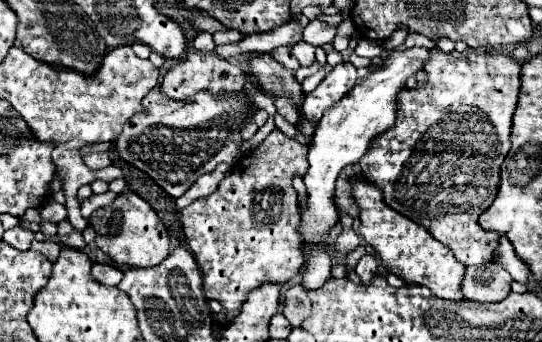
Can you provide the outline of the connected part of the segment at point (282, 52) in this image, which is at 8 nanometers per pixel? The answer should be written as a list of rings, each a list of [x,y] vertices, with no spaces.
[[[278,46],[278,48],[274,48],[274,50],[270,52],[270,56],[272,56],[274,60],[278,60],[284,68],[296,70],[296,68],[300,66],[300,64],[298,64],[298,60],[294,60],[294,56],[292,56],[290,48],[286,48],[286,46]]]

